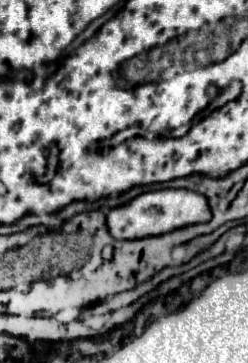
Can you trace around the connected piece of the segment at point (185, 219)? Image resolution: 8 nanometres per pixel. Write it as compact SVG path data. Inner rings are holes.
M158 189L146 191L128 201L126 205L112 207L106 211L106 227L114 239L140 239L150 235L168 233L172 229L202 223L210 219L210 209L206 205L206 197L186 189Z

